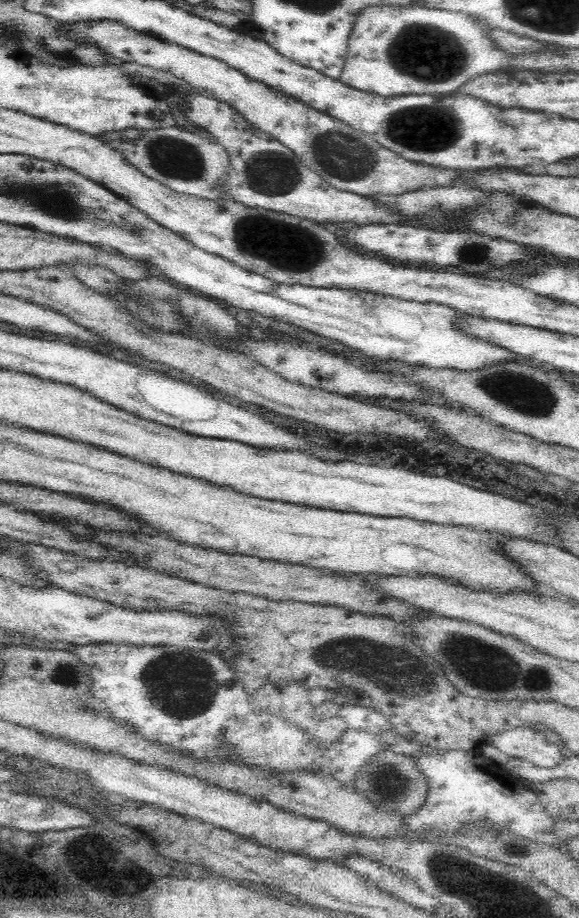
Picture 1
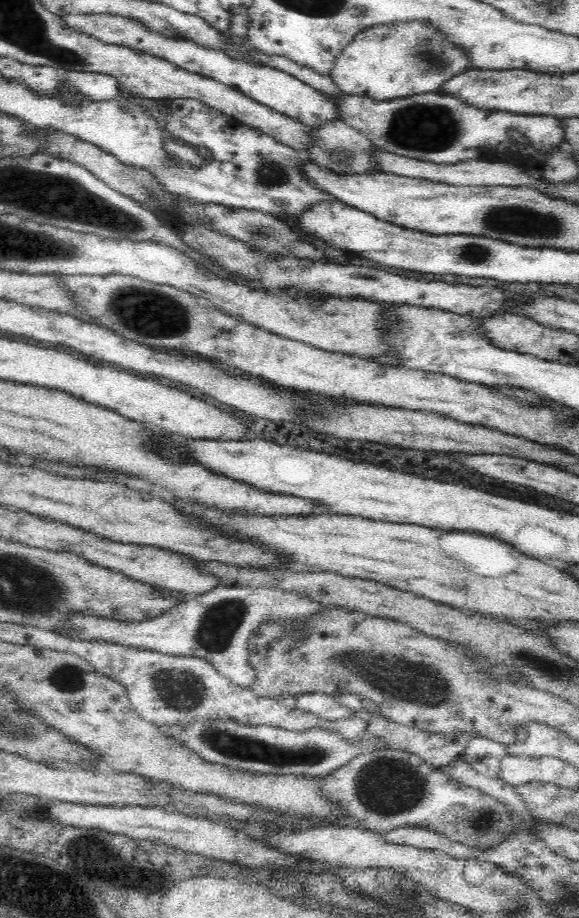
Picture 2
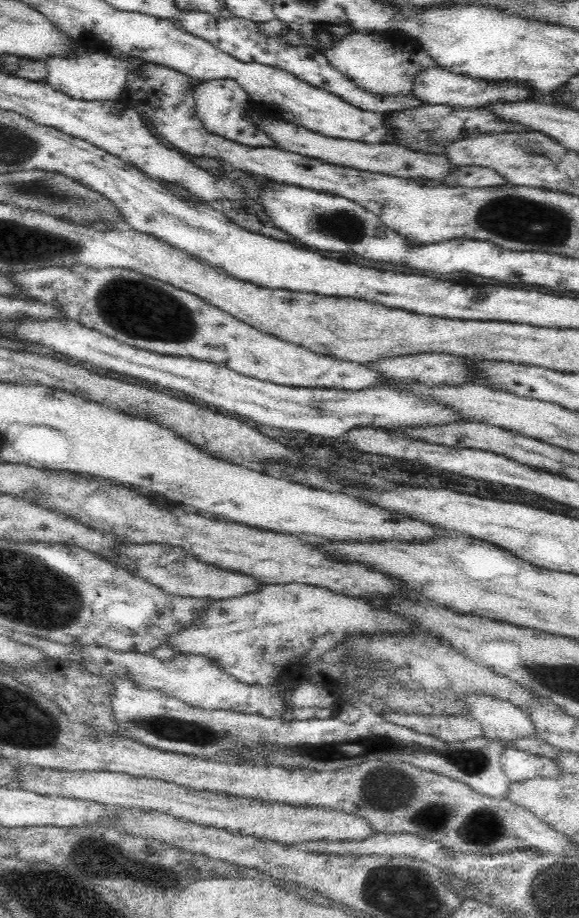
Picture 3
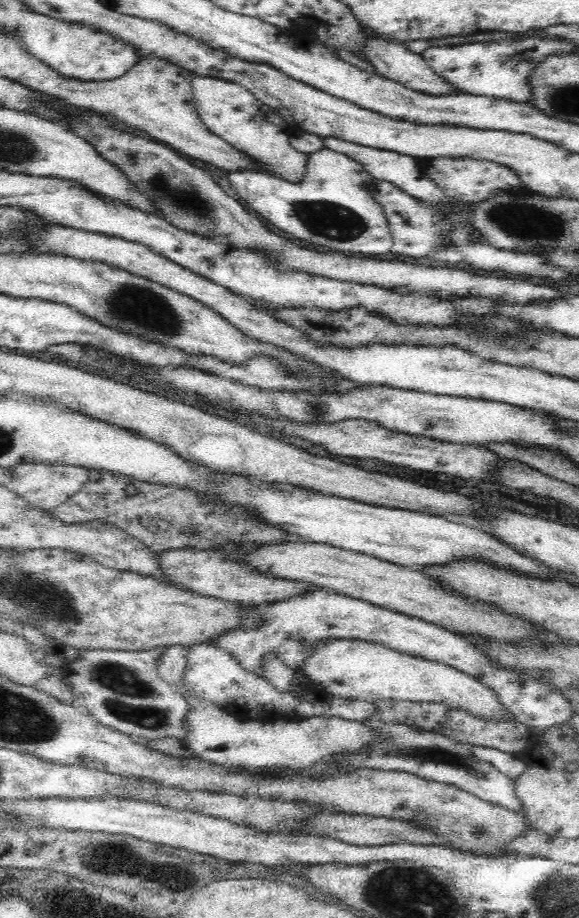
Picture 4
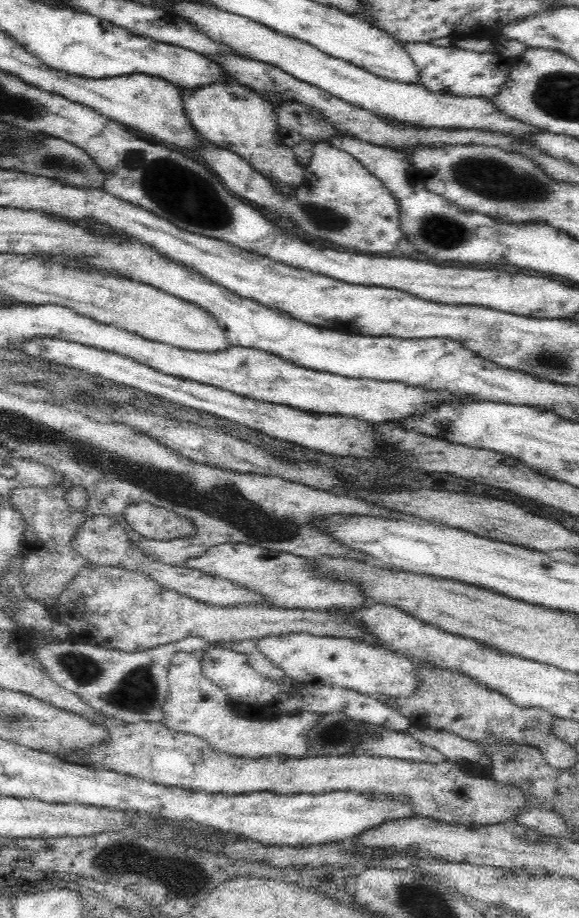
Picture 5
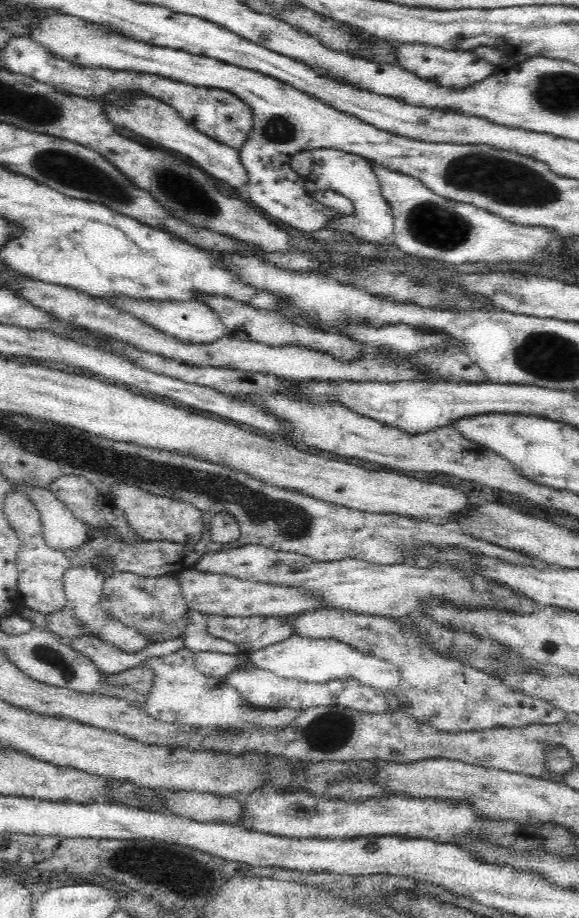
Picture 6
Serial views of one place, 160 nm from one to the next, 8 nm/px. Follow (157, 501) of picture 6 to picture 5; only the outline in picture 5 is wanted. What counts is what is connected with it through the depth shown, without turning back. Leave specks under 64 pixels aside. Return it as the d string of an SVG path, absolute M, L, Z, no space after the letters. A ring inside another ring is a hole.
M146 502L132 503L123 513L125 521L150 540L172 540L176 536L192 536L196 531L190 519Z

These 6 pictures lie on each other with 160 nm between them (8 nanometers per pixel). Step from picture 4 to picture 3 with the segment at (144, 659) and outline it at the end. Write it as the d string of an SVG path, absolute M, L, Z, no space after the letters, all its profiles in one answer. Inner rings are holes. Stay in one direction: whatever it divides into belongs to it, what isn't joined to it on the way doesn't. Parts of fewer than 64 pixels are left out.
M110 676L115 686L113 702L113 715L118 726L126 730L139 743L161 751L172 751L183 755L202 757L203 759L225 762L230 759L232 763L243 765L278 765L285 769L313 770L316 772L335 771L341 768L360 764L365 760L403 760L418 768L425 768L448 778L468 784L474 791L490 798L505 798L511 783L502 768L501 754L510 746L484 736L465 740L461 743L444 743L433 736L416 733L406 727L388 723L383 715L377 715L370 706L361 713L357 723L346 724L333 716L327 719L308 719L285 721L280 717L266 718L258 715L247 715L229 710L207 711L202 708L192 708L188 705L166 697L160 691L140 689L138 683L130 679Z

